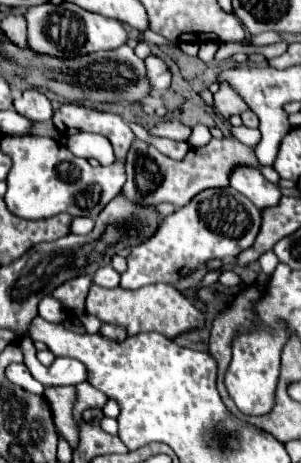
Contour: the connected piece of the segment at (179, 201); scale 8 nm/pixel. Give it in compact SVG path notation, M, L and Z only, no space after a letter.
M136 138L126 154L128 182L122 188L122 194L126 194L126 198L130 200L146 202L152 206L158 206L160 202L172 202L176 206L186 206L202 190L226 188L230 174L236 166L258 168L260 164L256 160L254 150L234 138L220 138L220 140L212 138L206 146L190 150L182 162L176 162L164 156L152 144L146 144Z

